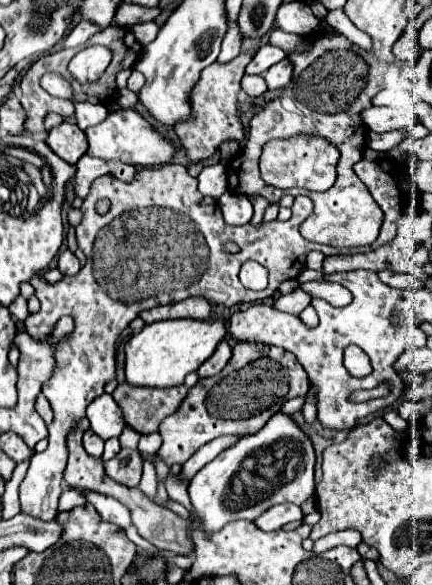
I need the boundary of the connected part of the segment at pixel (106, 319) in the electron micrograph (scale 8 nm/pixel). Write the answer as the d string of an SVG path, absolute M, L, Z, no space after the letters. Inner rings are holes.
M361 159L355 165L355 169L357 167L359 167L357 173L361 173L361 181L369 189L375 203L385 213L385 223L383 223L379 241L375 241L369 247L357 247L357 249L339 249L339 247L311 243L299 233L299 225L311 215L311 209L313 209L311 199L305 195L295 197L295 203L291 207L291 219L287 219L287 221L269 221L269 223L263 221L259 227L253 227L251 223L247 223L243 227L231 227L223 221L219 205L203 203L203 195L197 189L197 179L193 179L183 165L167 163L167 165L159 165L159 167L139 167L135 173L135 179L129 183L119 181L113 175L103 175L91 185L89 197L81 205L83 219L77 225L77 243L79 243L79 249L87 257L85 265L81 267L81 271L77 275L71 275L71 277L63 275L63 279L57 283L49 283L41 275L33 277L33 281L31 281L31 285L35 287L35 293L41 301L41 309L39 309L39 313L29 315L29 319L25 321L27 333L37 341L49 341L57 321L65 315L69 315L75 321L75 329L65 339L55 343L55 351L53 351L55 369L53 369L53 375L49 377L49 381L45 381L41 387L43 395L51 403L55 419L49 425L49 437L47 437L49 447L43 453L35 453L35 457L31 459L31 467L21 483L19 499L21 499L23 513L31 513L39 519L51 519L57 515L57 501L63 491L61 481L63 481L63 471L67 465L67 445L65 445L67 433L75 425L75 421L85 417L87 405L95 397L103 395L105 383L109 379L113 379L113 375L115 375L115 339L139 315L139 311L151 309L157 305L177 303L177 301L183 301L183 299L195 297L195 295L207 299L209 303L217 303L217 305L225 305L225 307L231 307L235 303L263 301L263 299L269 299L283 281L295 279L307 267L305 257L313 249L321 251L323 255L353 255L353 253L365 253L365 251L377 249L393 239L393 235L397 233L397 227L399 227L401 197L403 197L403 193L415 191L411 185L411 167L405 161L391 163L391 161L369 161L369 159ZM103 197L107 197L111 201L111 209L107 215L97 215L95 203ZM229 239L241 247L239 253L227 255L221 251L221 245ZM245 261L257 261L259 265L267 267L269 285L263 291L251 291L241 285L237 275Z

